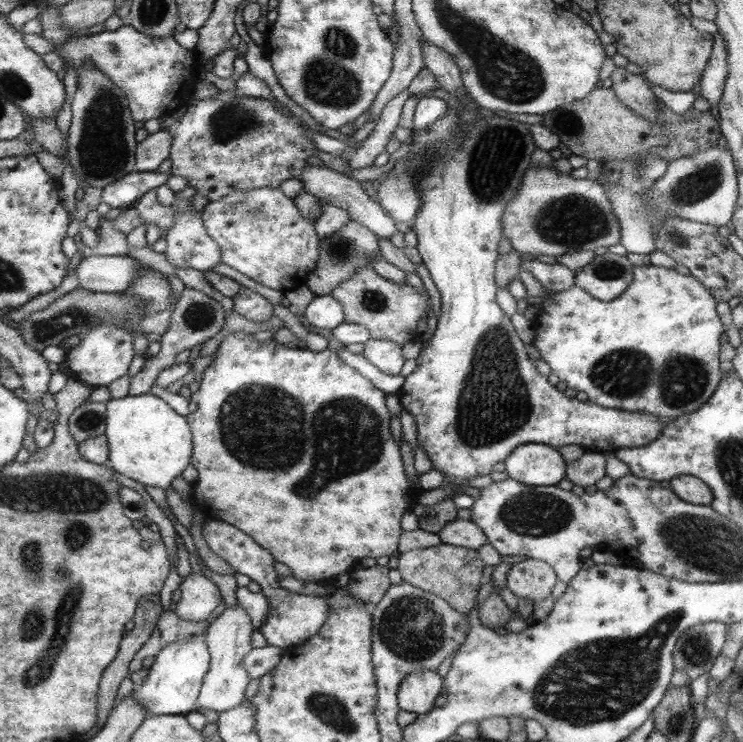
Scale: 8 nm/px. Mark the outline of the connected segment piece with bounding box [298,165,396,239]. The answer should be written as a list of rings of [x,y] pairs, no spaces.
[[[307,165],[307,168],[303,169],[303,174],[298,179],[299,182],[303,184],[305,192],[316,195],[318,200],[321,200],[323,203],[346,211],[348,215],[351,216],[351,219],[358,222],[361,226],[364,226],[376,237],[389,239],[396,231],[395,223],[393,223],[391,217],[388,217],[374,200],[363,193],[360,182],[334,171],[333,169],[311,165]]]

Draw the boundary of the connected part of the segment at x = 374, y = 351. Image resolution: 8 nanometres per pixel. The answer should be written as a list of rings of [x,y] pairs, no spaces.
[[[371,338],[364,342],[362,355],[381,372],[389,375],[399,375],[405,360],[398,343]]]

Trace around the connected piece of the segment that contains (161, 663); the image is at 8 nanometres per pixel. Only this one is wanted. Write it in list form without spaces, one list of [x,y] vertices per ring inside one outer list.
[[[201,631],[197,635],[162,644],[152,665],[147,669],[147,676],[131,691],[131,699],[135,699],[147,711],[145,716],[184,715],[195,710],[203,677],[210,668],[210,651],[205,640],[205,633]]]

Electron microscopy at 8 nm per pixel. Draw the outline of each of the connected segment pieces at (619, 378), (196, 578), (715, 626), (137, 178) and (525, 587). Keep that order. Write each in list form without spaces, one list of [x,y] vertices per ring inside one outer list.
[[[653,265],[633,266],[634,278],[631,284],[609,302],[601,302],[599,299],[591,297],[586,290],[571,286],[564,291],[544,290],[541,300],[541,308],[538,308],[538,315],[535,319],[534,339],[532,345],[537,348],[539,358],[547,363],[550,372],[559,379],[559,382],[565,382],[567,388],[573,388],[576,392],[585,392],[587,401],[601,407],[621,410],[631,413],[651,414],[664,421],[673,420],[698,410],[710,400],[721,380],[719,372],[719,334],[723,332],[723,323],[719,322],[719,315],[715,314],[715,298],[706,287],[702,285],[693,276],[681,276],[674,269],[656,267]]]
[[[201,572],[185,575],[178,588],[181,596],[175,603],[174,613],[189,622],[205,621],[221,602],[218,588]]]
[[[705,622],[683,630],[674,644],[674,670],[687,674],[689,682],[700,674],[709,673],[725,640],[723,622]]]
[[[171,171],[159,173],[153,172],[130,172],[101,189],[101,202],[112,208],[123,210],[132,208],[147,190],[155,189],[166,182],[171,175]]]
[[[526,558],[511,564],[504,584],[519,599],[536,600],[547,598],[556,581],[554,570],[542,560]]]

